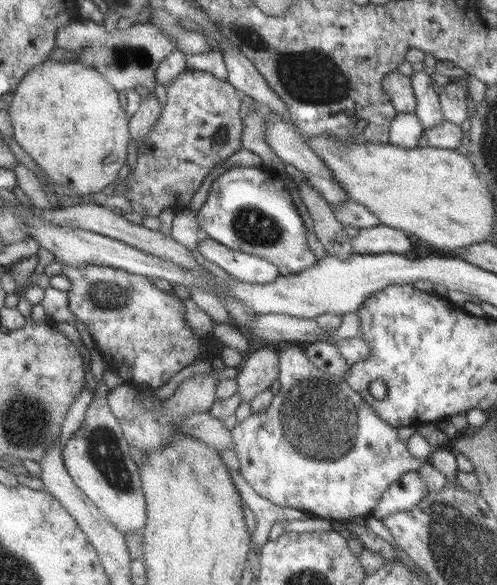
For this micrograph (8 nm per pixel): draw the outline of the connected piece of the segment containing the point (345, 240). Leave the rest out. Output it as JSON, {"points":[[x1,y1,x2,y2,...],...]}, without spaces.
{"points":[[306,179,295,183,300,199,306,206,313,221,313,233,322,244,327,255,338,260,346,260,355,252,352,249,351,237,343,225,333,216,330,205,313,189]]}

